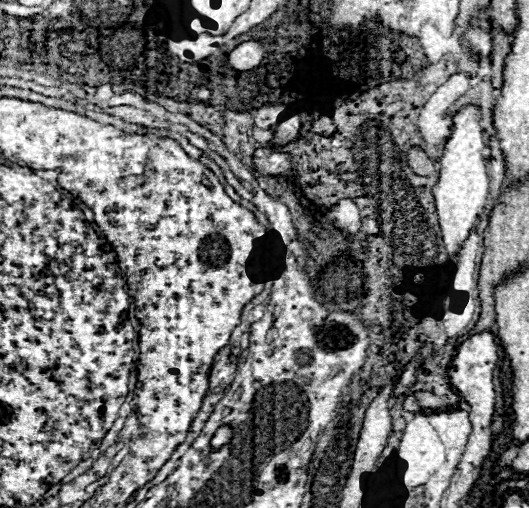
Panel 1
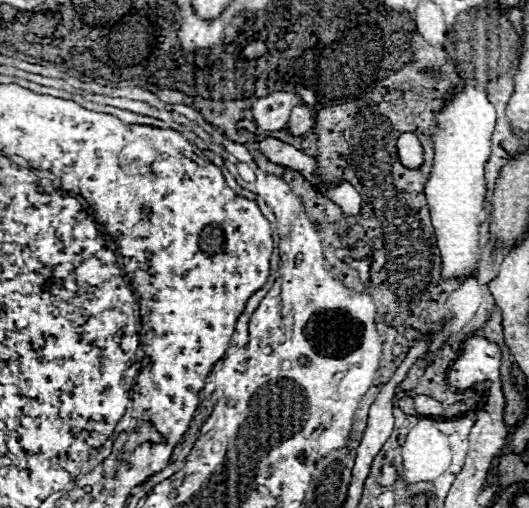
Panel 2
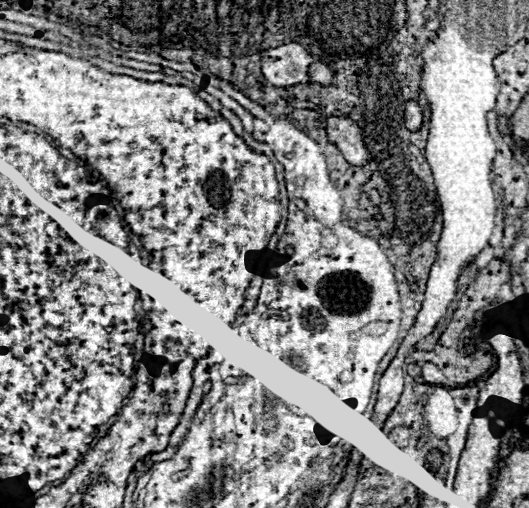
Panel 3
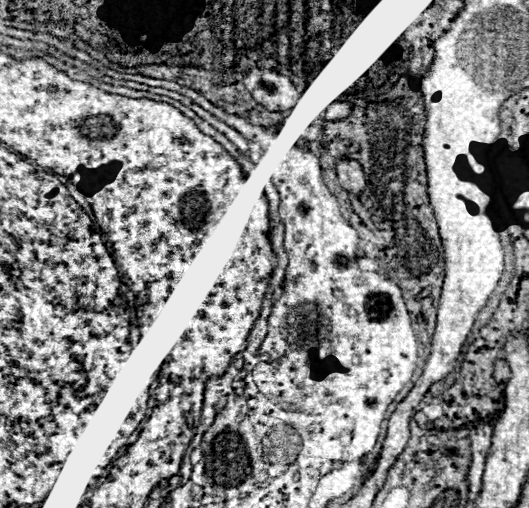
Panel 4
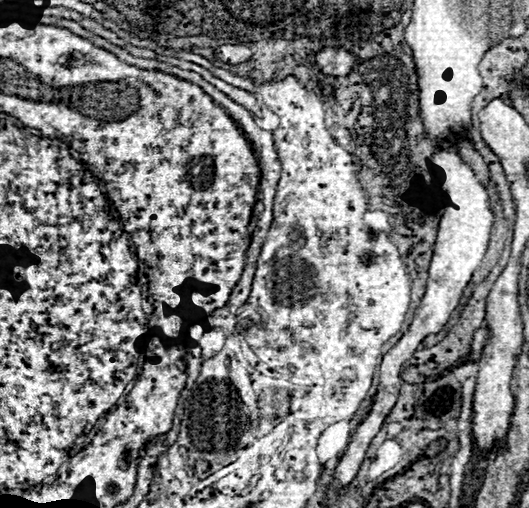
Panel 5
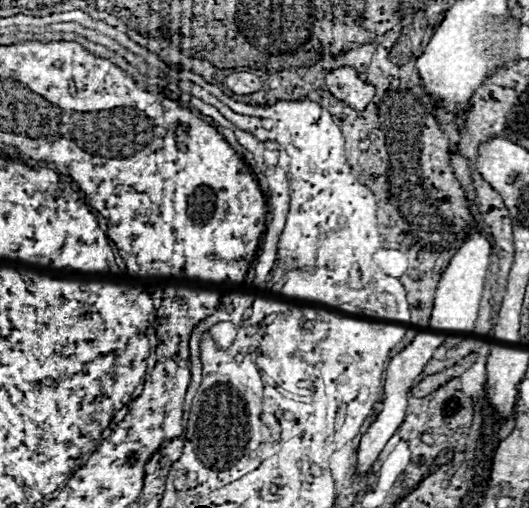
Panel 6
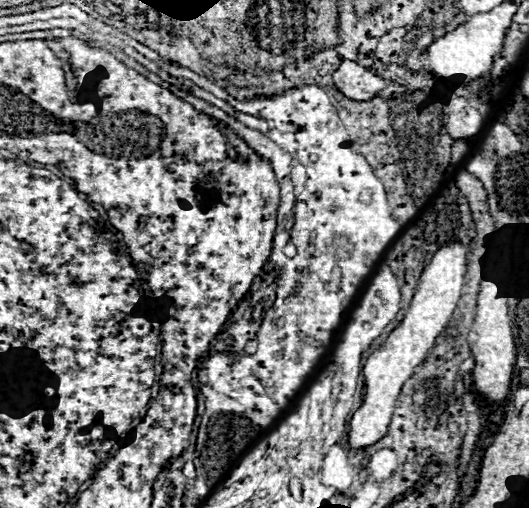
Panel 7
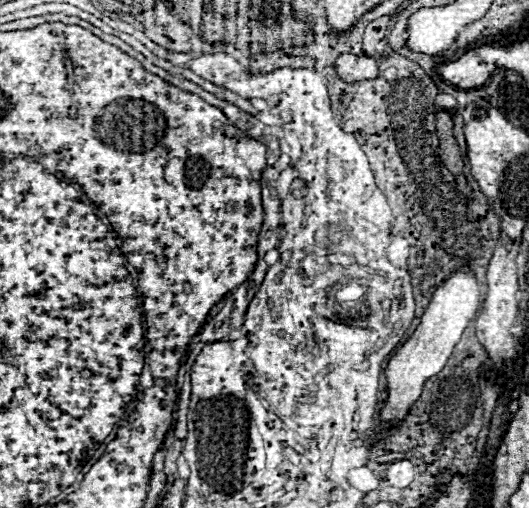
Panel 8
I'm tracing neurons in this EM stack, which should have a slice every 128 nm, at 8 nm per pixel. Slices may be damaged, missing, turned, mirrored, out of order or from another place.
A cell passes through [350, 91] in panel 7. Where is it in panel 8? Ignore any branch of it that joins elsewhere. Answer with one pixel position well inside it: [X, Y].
[352, 68]

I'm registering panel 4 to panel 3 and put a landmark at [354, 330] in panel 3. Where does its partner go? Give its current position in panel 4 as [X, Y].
[358, 378]

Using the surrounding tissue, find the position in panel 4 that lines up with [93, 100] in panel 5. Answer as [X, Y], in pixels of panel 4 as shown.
[79, 124]

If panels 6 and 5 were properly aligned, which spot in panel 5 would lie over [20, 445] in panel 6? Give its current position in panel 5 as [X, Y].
[17, 427]

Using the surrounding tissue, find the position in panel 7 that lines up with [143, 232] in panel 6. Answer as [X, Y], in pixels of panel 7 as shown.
[149, 229]

